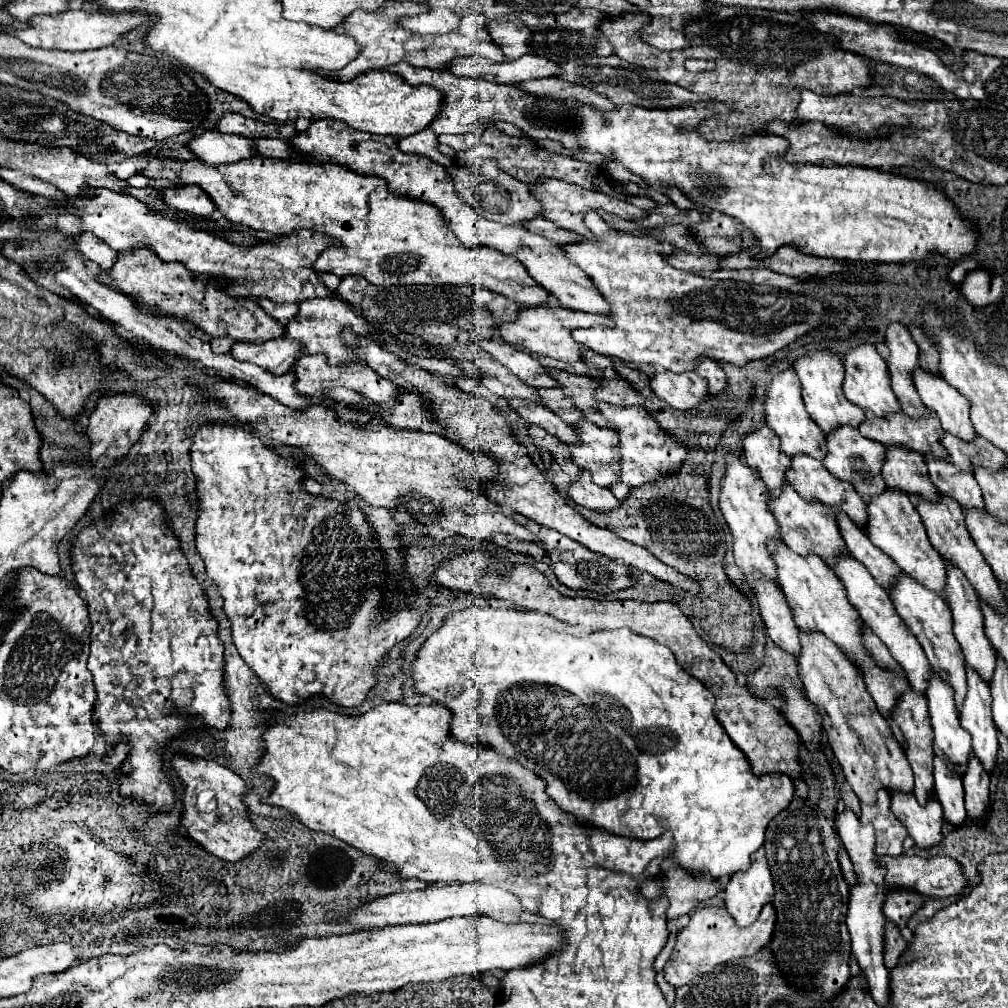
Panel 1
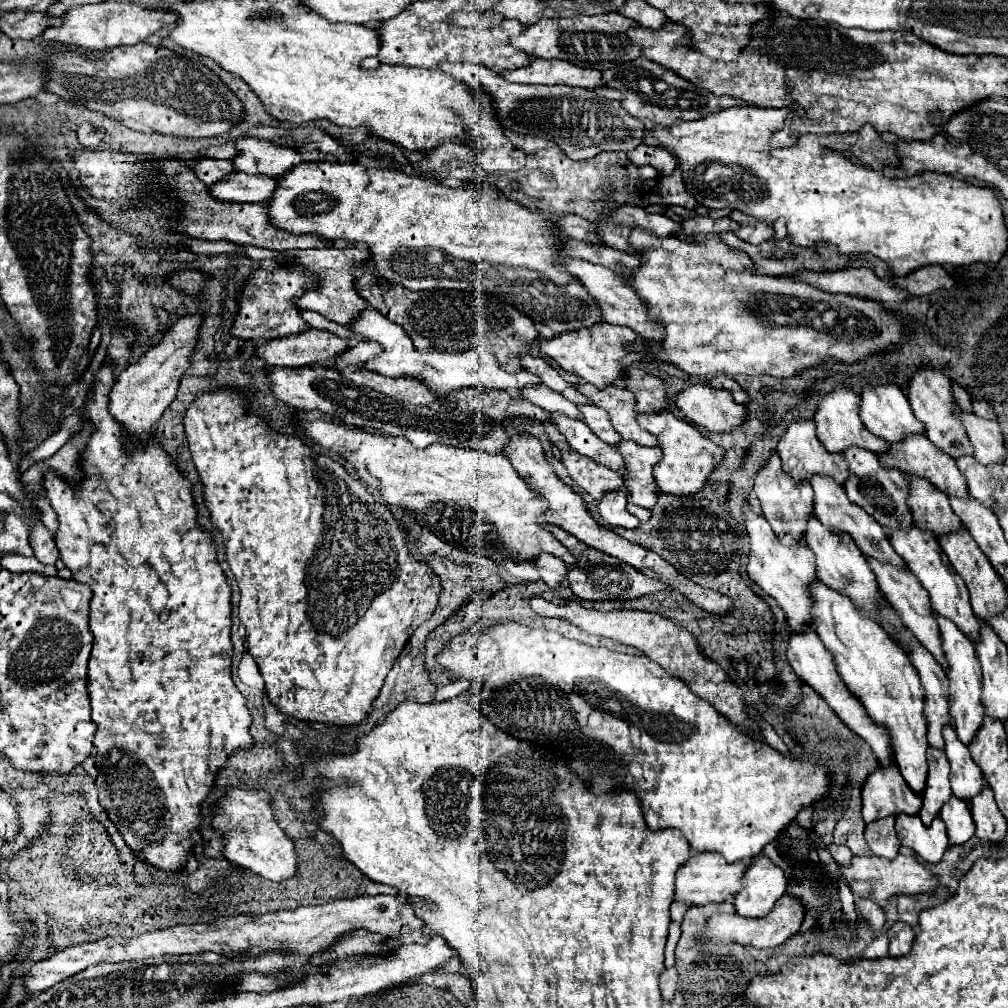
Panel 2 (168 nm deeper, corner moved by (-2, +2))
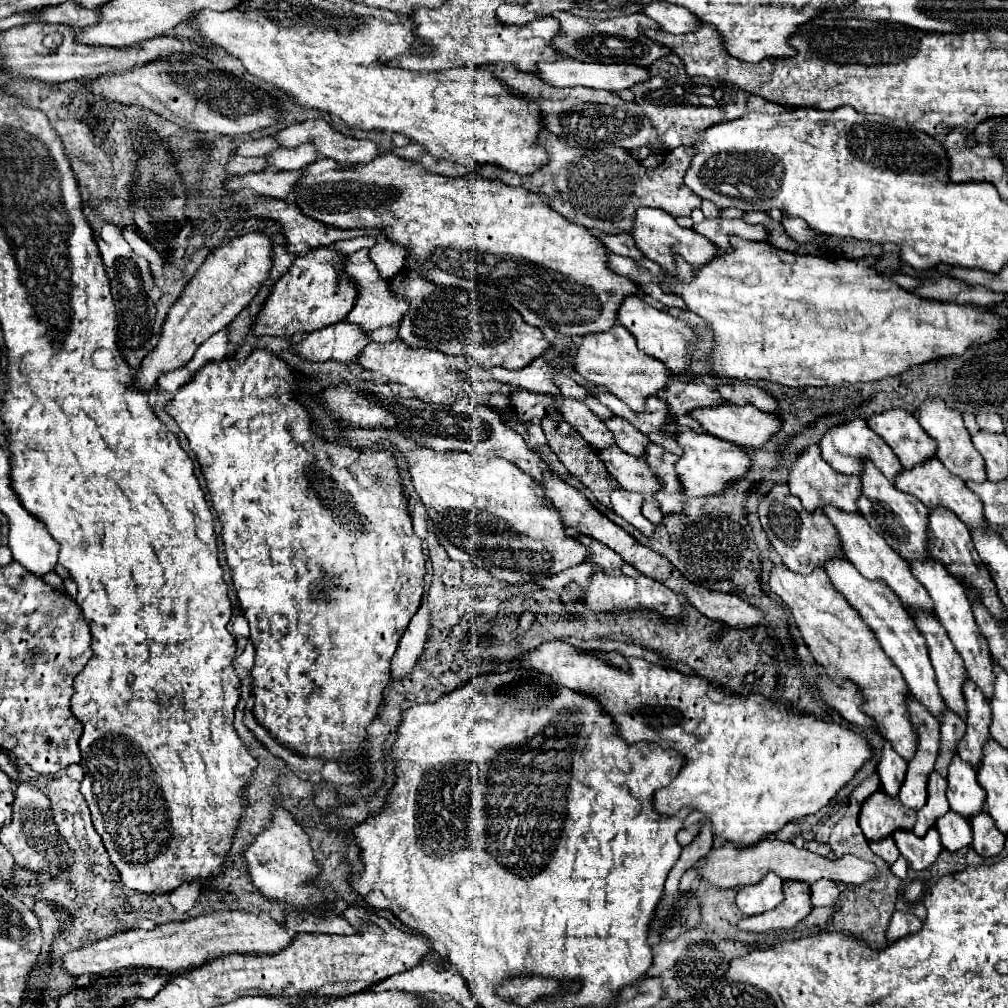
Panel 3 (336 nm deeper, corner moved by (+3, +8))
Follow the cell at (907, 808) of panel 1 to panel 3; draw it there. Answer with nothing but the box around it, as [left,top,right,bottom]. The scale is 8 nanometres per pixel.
[893,828,941,870]

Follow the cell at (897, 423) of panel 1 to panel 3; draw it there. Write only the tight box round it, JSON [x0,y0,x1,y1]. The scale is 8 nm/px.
[895,458,987,528]

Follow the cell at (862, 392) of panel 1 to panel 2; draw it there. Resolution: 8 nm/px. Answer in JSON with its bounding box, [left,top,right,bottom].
[860,384,924,444]

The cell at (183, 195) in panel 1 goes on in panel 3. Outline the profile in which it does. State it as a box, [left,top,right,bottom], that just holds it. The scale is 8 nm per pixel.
[227,166,303,198]

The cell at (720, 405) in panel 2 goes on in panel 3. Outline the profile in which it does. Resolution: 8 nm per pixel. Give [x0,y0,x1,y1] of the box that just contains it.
[691,404,781,448]

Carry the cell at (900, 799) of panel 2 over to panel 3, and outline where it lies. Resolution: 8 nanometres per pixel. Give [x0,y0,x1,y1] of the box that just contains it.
[859,790,915,840]

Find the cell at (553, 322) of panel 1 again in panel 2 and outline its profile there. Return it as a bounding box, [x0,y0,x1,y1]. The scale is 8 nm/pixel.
[538,322,640,388]

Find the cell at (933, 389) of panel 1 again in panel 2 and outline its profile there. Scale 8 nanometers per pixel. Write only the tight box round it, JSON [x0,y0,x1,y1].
[958,408,1006,462]

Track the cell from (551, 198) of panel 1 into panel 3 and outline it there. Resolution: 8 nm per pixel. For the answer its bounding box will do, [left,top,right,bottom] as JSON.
[633,208,719,274]

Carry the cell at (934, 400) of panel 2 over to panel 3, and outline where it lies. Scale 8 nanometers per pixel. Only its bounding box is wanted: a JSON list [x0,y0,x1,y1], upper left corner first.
[919,400,987,482]

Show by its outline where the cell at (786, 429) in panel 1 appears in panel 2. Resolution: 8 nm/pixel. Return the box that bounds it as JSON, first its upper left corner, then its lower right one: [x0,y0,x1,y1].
[778,420,848,482]

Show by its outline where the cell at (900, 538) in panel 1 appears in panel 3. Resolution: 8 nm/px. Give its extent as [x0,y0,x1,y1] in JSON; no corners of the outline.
[911,560,995,700]

